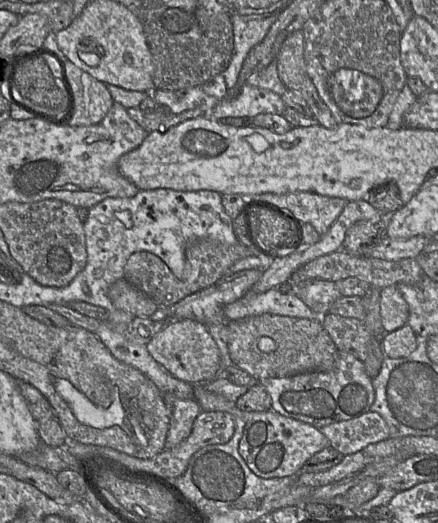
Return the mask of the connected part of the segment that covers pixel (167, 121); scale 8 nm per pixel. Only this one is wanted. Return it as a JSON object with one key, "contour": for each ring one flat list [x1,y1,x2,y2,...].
{"contour":[[139,107,128,108,128,115,136,121,147,133,152,131,165,132,186,120,194,119,201,116,209,116,210,112,204,112,200,109,187,110,179,114,161,114,146,113]]}

